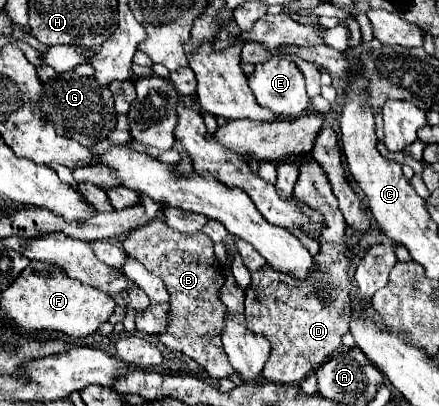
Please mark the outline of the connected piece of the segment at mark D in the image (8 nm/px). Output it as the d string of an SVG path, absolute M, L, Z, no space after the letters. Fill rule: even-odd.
M301 158L301 174L295 184L295 198L317 208L325 216L325 232L321 238L321 252L315 256L317 272L313 280L297 282L287 274L273 268L259 268L251 272L251 284L245 288L245 318L247 328L255 334L263 334L271 342L271 356L263 368L263 376L277 384L299 384L313 370L331 358L341 346L341 338L349 328L349 290L347 280L349 260L345 256L345 220L337 206L337 198L331 192L331 184L325 172L313 158Z

